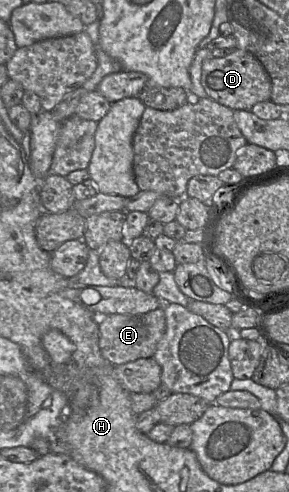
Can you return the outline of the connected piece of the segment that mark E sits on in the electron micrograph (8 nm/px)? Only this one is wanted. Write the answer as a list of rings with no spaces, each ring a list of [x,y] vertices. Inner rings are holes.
[[[163,307],[137,315],[98,315],[100,340],[103,357],[113,366],[119,366],[141,358],[151,358],[166,331],[166,316]]]

